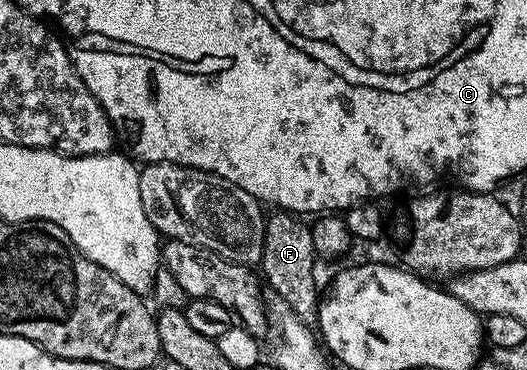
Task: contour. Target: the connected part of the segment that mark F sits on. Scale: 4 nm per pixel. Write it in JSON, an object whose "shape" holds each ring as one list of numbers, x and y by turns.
{"shape":[[279,210,271,214,266,221,266,240,262,250,261,278,266,278,265,286,274,290,273,294,285,301,293,309,294,313,303,321,311,325,318,321,318,304,320,302,320,291,318,295,318,279,314,276,314,242,312,241,312,230,302,223,303,220,297,214]]}

